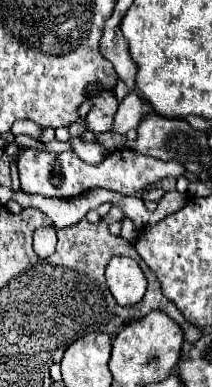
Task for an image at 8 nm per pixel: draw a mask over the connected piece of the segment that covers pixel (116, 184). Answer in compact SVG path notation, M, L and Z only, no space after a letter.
M26 148L22 156L18 158L20 188L26 194L40 194L48 198L74 198L92 188L104 188L104 190L126 194L126 196L134 196L166 176L178 178L184 174L186 174L186 166L180 162L162 162L162 160L132 152L132 150L114 150L106 156L104 162L96 166L82 162L74 152L52 154L52 152L38 152L38 150Z

